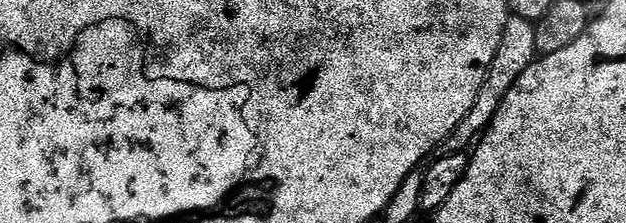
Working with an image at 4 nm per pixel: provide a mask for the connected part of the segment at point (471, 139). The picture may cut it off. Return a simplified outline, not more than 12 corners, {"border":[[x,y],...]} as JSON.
{"border":[[510,16],[487,79],[444,152],[489,128],[515,79],[538,56],[534,22]]}

